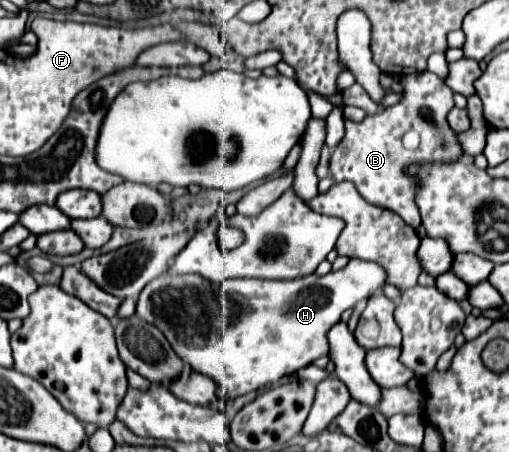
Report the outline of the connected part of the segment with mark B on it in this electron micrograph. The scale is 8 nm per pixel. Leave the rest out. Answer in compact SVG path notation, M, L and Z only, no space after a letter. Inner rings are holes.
M413 72L403 80L403 100L391 108L381 110L375 116L365 116L361 122L345 120L345 136L343 140L335 146L329 162L329 170L335 178L335 182L353 182L357 192L371 204L387 208L395 214L399 214L409 226L419 228L421 216L419 208L415 206L415 190L419 188L419 178L409 178L407 166L411 164L431 164L431 162L457 162L459 156L463 156L463 148L459 146L457 132L447 126L447 114L455 106L453 102L453 90L435 74L431 72ZM413 134L413 140L405 142L405 136Z

